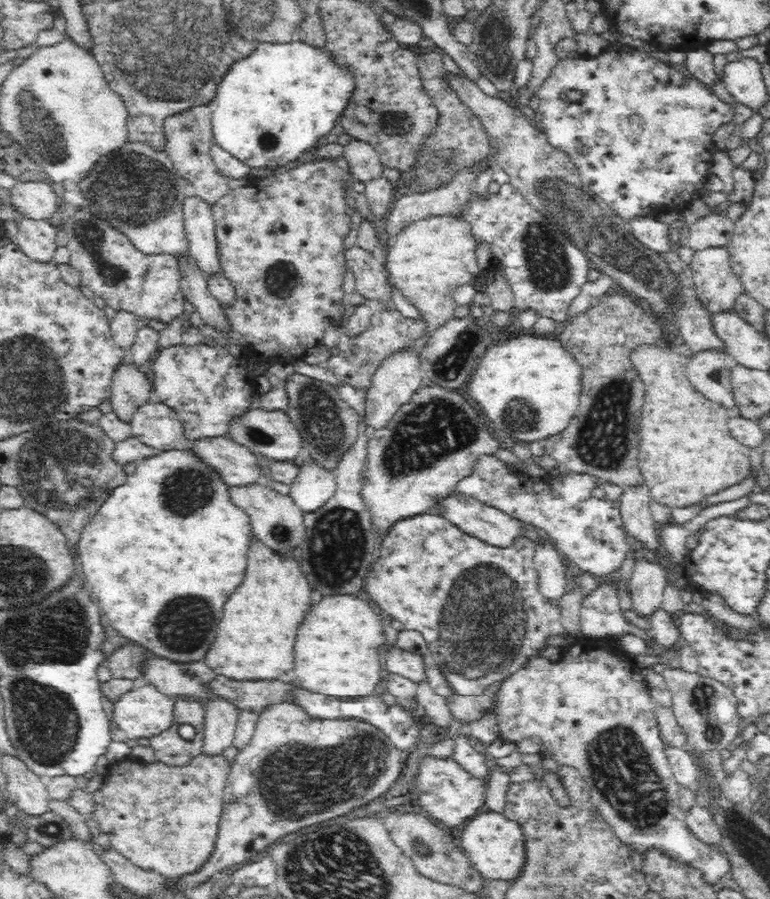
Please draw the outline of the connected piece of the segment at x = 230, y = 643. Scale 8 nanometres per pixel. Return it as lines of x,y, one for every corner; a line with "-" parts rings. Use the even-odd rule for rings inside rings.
254,534
249,540
246,576
224,604
216,644
204,662
215,673
232,679
276,679
294,666
296,628
310,608
312,587
291,552
276,551

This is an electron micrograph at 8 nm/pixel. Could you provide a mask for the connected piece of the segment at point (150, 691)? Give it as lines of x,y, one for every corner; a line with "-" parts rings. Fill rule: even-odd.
152,684
139,687
136,690
132,688
122,693
122,696
119,696
112,703
114,705
113,721
116,722
119,730
125,732
126,736
132,738
132,740
150,738
164,732
167,728
170,728
174,718
173,698
160,692

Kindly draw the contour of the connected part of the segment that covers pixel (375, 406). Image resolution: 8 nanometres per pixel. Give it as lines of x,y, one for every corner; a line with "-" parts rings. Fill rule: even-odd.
398,350
394,356
388,356
380,364
376,374
372,376
370,388
366,390
366,407
364,408
364,424
369,431
381,430
391,424
398,410
410,402
412,395
422,388
424,380
419,355
411,350

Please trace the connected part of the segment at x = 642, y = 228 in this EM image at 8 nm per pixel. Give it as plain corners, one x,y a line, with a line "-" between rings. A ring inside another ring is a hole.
636,215
626,220
628,230
639,240
644,247
667,257
671,250
667,234
671,226
660,224
655,218
647,215

